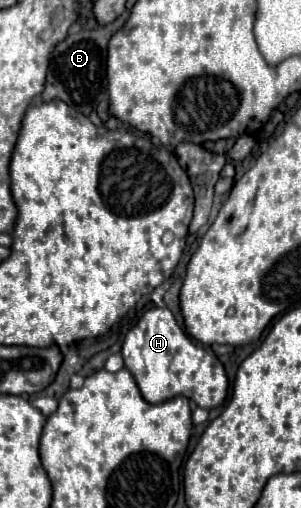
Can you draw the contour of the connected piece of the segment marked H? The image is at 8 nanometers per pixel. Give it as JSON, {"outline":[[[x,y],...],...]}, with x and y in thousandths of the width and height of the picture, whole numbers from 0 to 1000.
{"outline":[[[492,608],[425,652],[405,679],[405,703],[419,726],[445,738],[458,766],[492,793],[545,793],[605,778],[671,805],[704,805],[738,797],[757,778],[744,719],[598,648],[565,608]]]}

